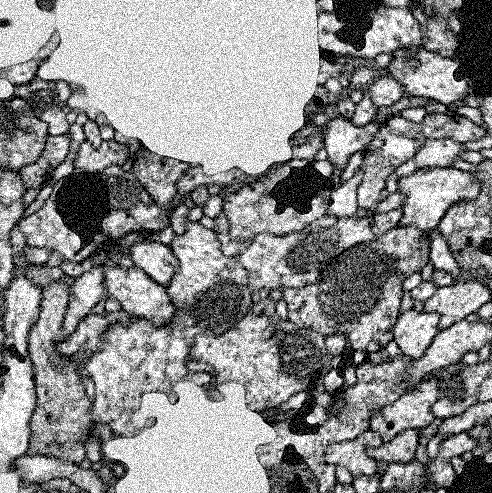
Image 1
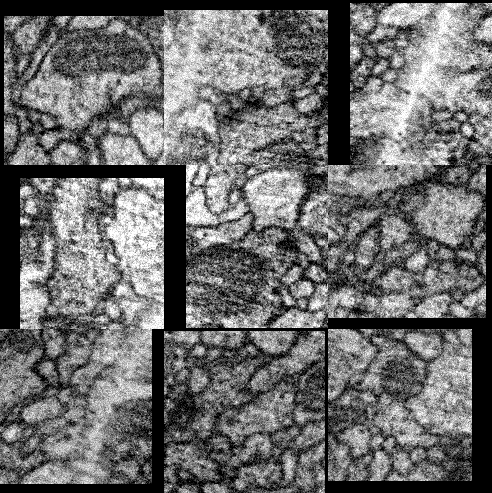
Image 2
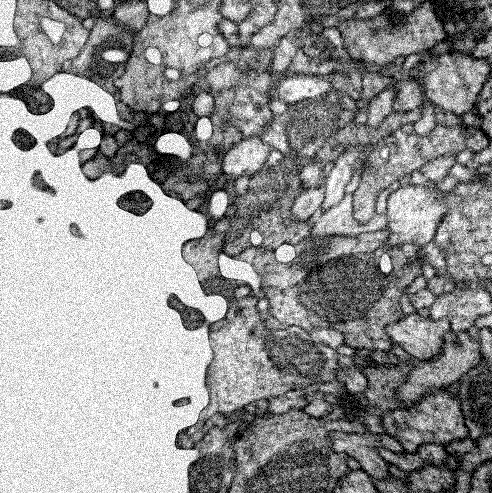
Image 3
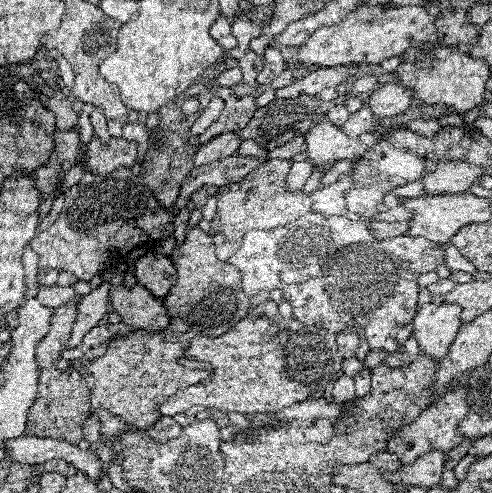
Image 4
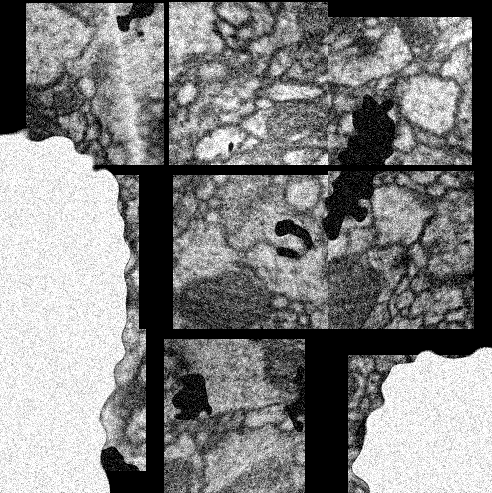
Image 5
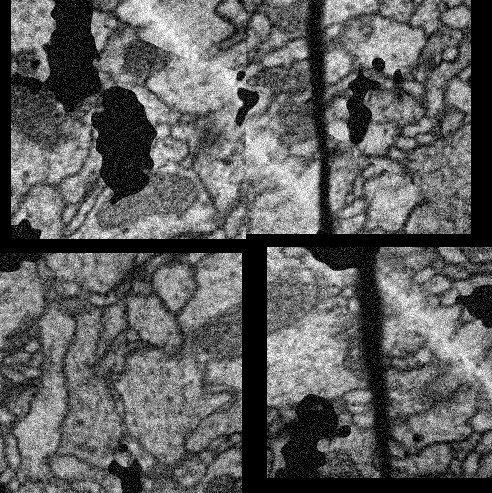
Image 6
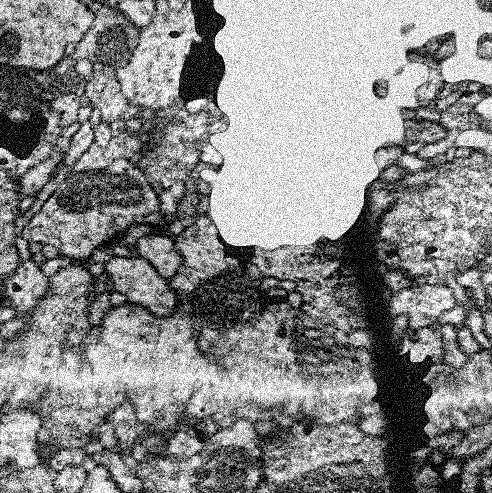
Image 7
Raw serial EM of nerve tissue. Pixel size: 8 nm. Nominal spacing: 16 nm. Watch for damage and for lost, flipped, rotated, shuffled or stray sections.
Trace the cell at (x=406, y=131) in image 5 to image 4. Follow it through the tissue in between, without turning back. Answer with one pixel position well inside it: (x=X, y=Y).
(x=426, y=129)

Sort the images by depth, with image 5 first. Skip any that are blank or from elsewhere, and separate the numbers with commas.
5, 3, 7, 2, 6, 1, 4

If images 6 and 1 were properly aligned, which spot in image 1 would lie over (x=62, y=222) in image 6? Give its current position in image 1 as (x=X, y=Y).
(x=21, y=205)

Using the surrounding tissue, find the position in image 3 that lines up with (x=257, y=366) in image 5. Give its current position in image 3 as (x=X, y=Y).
(x=261, y=357)

